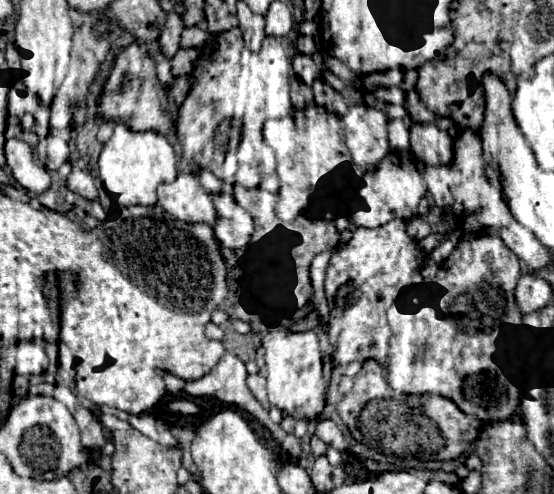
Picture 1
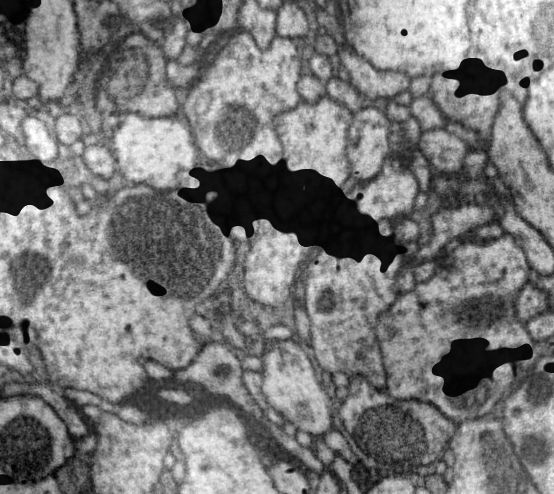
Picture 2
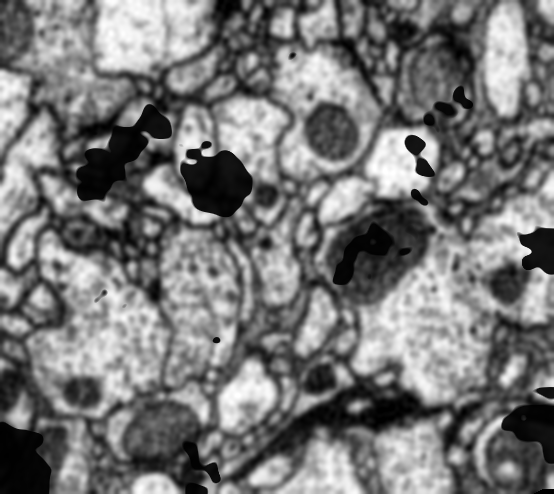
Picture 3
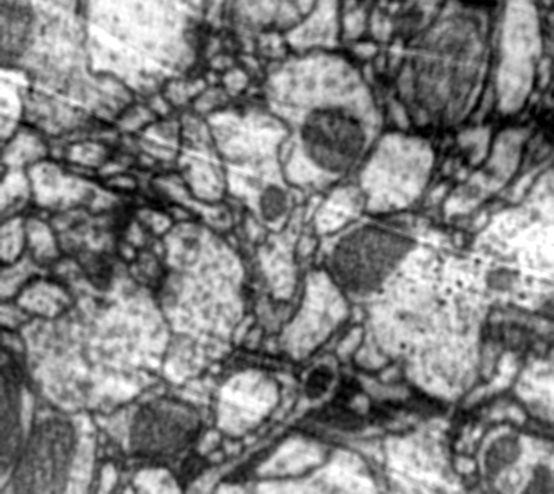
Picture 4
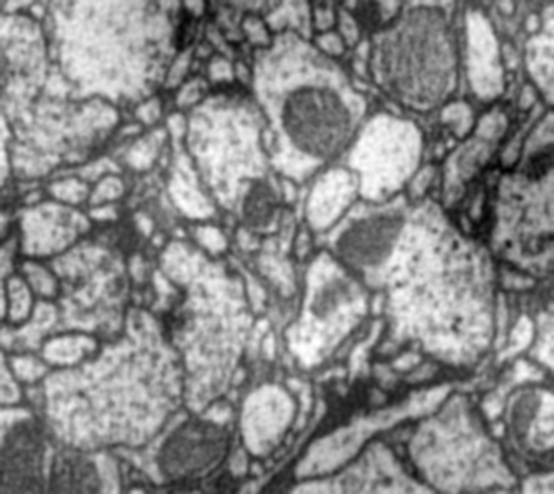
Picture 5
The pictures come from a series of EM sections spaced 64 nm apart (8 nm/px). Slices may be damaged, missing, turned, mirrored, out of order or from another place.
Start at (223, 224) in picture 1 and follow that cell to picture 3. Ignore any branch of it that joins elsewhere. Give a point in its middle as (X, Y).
(306, 235)

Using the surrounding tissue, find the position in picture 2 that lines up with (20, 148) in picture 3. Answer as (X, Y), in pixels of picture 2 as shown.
(538, 154)

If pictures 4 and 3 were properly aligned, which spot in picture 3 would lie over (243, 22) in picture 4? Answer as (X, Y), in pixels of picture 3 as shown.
(260, 1)

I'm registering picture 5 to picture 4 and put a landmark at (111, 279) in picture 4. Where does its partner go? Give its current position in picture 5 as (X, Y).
(122, 312)

